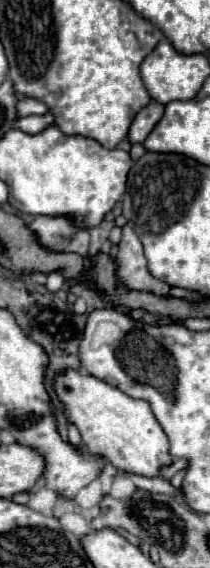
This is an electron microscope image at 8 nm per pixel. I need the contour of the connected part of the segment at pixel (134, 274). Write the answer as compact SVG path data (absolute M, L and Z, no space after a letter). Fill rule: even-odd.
M129 225L123 227L123 237L119 241L117 277L129 289L151 291L151 293L157 293L157 295L167 295L167 291L169 291L167 283L155 279L147 271L147 259L143 255L143 245Z

